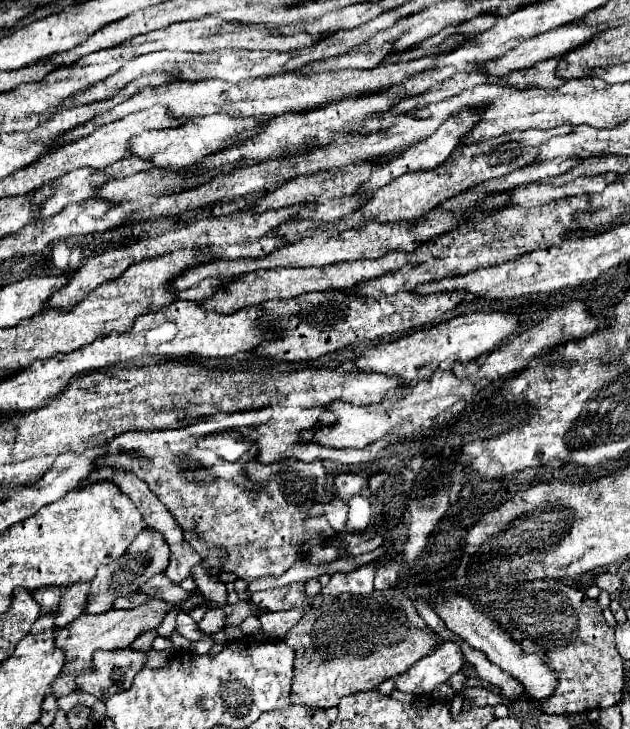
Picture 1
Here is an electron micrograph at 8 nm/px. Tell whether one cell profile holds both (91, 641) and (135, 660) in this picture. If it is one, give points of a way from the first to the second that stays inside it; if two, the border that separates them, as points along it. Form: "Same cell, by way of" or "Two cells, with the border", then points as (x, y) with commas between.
Two cells, with the border (78, 689), (79, 677), (92, 665), (95, 651), (130, 648)

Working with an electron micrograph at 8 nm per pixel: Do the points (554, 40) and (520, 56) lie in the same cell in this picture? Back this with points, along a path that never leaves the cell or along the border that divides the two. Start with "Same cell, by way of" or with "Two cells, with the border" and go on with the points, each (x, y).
Same cell, by way of (536, 53)

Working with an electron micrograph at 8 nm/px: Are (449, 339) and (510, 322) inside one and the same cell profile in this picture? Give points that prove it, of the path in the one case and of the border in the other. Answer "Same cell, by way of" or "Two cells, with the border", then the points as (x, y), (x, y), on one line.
Same cell, by way of (479, 331)

